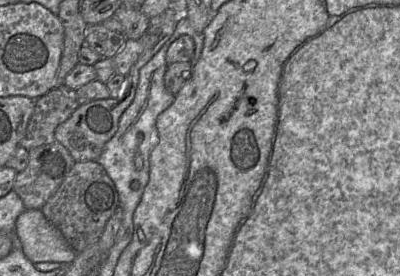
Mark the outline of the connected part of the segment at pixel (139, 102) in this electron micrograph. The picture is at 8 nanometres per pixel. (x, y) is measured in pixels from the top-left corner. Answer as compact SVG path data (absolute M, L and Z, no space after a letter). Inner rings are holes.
M181 16L175 32L170 39L165 42L152 59L140 69L139 82L133 101L122 113L117 132L105 144L97 159L97 162L106 170L116 187L119 197L119 207L122 210L120 226L123 224L121 232L126 231L124 236L127 243L121 248L118 260L123 250L131 242L133 236L133 214L149 181L150 155L156 143L157 118L175 99L175 95L166 88L164 83L164 76L168 68L166 54L171 44L184 35L193 38L194 31L188 19L185 16ZM138 156L143 159L143 168L141 170L136 169L134 165L134 159Z

